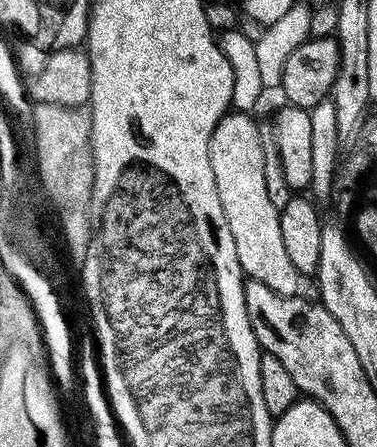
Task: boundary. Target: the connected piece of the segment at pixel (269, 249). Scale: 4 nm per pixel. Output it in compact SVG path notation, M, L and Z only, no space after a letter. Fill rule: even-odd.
M226 113L215 125L209 142L211 169L215 169L215 185L219 185L219 201L223 201L223 213L231 225L231 237L235 237L235 249L242 272L248 278L262 282L281 294L289 291L298 294L293 288L295 265L287 258L287 249L280 239L279 208L265 203L267 191L237 191L237 187L267 187L265 176L265 143L257 128L254 116L249 113ZM237 195L249 195L249 199L237 199Z

